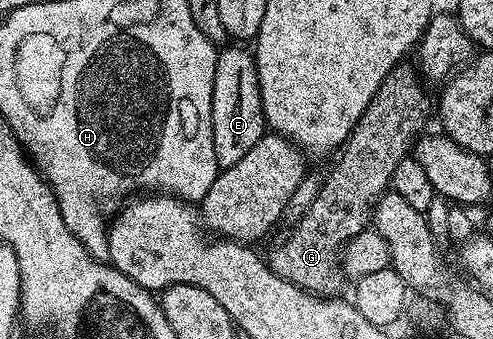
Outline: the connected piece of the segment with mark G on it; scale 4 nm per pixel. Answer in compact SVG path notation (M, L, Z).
M401 61L381 81L377 93L369 101L365 113L356 121L355 128L351 131L346 143L338 152L339 160L335 168L326 172L326 179L317 199L310 205L309 211L297 220L290 228L288 235L283 239L283 247L275 247L271 252L266 252L265 262L273 273L282 279L289 280L293 285L308 291L311 295L320 297L335 297L345 284L345 276L341 266L341 252L343 246L357 233L368 230L373 219L373 208L379 202L380 195L390 188L393 169L401 165L401 161L408 158L409 152L414 148L416 139L424 134L427 118L433 115L433 99L427 96L424 80L418 70L411 67L407 61Z

